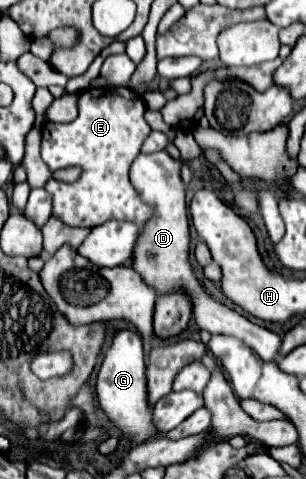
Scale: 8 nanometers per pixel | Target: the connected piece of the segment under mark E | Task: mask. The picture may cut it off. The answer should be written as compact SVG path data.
M104 86L88 88L78 94L78 116L66 124L46 122L42 128L42 160L54 172L66 164L82 166L82 176L74 184L48 180L44 190L52 196L52 216L68 226L94 228L108 220L128 220L142 224L152 216L152 210L134 192L128 170L140 154L150 126L144 120L144 100L130 88Z

